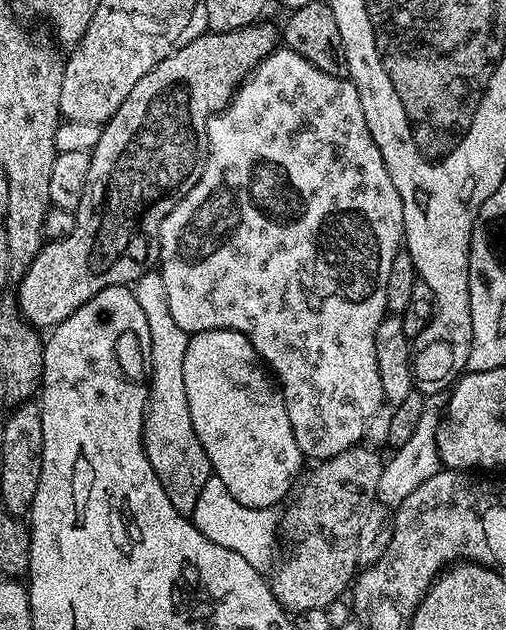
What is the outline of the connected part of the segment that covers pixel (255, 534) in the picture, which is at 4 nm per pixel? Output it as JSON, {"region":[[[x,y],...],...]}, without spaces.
{"region":[[[211,477],[205,480],[205,488],[201,488],[201,496],[197,496],[195,510],[189,515],[192,522],[213,544],[221,544],[221,548],[229,548],[229,552],[237,552],[253,568],[267,572],[272,569],[277,558],[277,514],[274,509],[258,510],[237,504],[233,496],[221,484],[221,480]]]}

